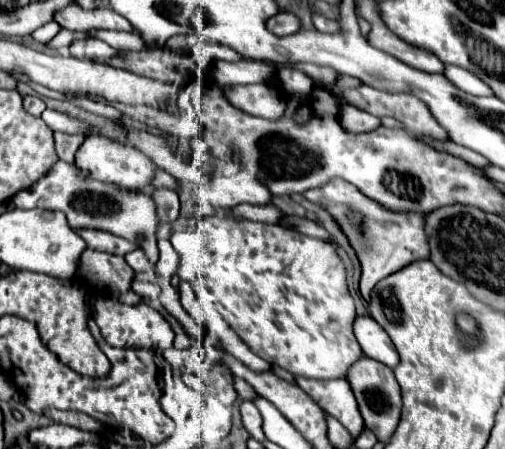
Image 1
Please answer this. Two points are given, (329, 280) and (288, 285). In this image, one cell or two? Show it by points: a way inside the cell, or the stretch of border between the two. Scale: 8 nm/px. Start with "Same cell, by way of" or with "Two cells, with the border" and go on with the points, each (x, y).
Same cell, by way of (310, 287)

